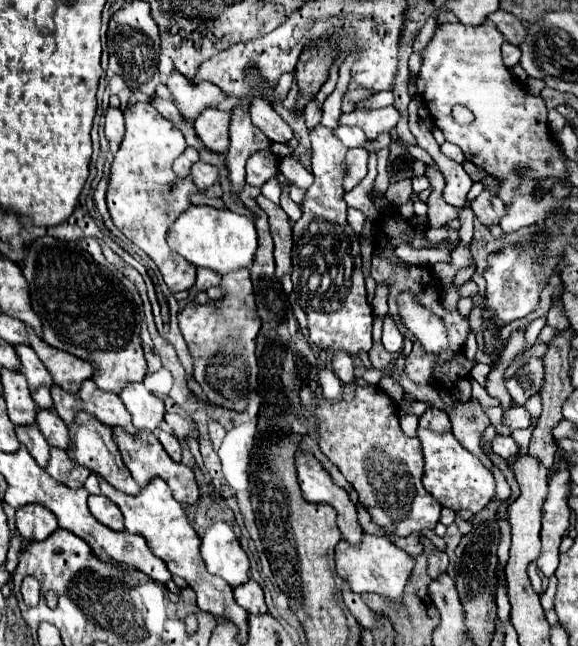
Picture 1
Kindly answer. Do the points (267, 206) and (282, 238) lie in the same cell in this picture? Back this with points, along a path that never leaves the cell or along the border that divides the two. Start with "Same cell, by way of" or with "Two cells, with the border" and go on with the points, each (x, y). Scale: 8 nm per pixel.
Same cell, by way of (278, 222)

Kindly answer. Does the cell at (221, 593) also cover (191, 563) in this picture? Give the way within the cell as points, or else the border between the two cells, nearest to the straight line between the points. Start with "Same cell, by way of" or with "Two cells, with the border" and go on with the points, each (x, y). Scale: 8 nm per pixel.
Same cell, by way of (217, 594)

